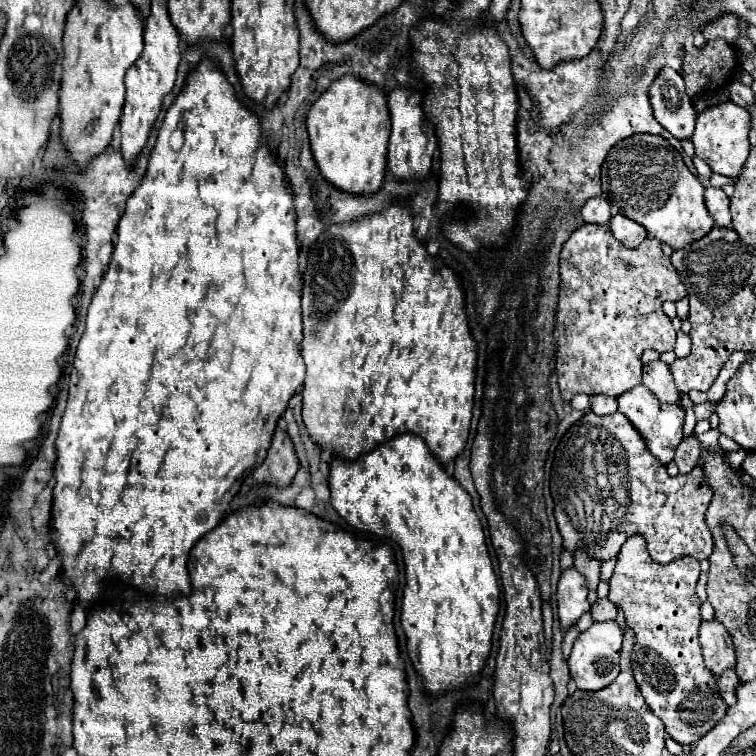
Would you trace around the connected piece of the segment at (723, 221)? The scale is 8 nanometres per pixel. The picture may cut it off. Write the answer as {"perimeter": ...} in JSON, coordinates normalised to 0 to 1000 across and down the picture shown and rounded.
{"perimeter":[[[934,247],[931,263],[934,263],[934,274],[939,284],[944,287],[947,298],[966,300],[966,263],[960,261],[960,255],[947,247]]]}

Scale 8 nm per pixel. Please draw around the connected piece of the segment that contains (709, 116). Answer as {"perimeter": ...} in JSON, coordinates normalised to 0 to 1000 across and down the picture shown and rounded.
{"perimeter":[[[960,134],[960,136],[931,144],[921,157],[921,173],[918,173],[918,181],[915,181],[921,205],[931,216],[937,216],[937,221],[944,229],[976,237],[979,221],[984,218],[989,200],[992,200],[992,189],[989,189],[992,168],[995,168],[992,149],[984,142],[974,139],[971,134]]]}

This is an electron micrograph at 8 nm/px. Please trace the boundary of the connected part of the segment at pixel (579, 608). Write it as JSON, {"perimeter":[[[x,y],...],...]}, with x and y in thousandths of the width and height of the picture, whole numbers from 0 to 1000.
{"perimeter":[[[757,750],[749,753],[738,769],[738,819],[741,819],[741,832],[751,835],[757,827],[765,824],[765,819],[780,806],[775,795],[778,779],[772,771],[772,763]]]}

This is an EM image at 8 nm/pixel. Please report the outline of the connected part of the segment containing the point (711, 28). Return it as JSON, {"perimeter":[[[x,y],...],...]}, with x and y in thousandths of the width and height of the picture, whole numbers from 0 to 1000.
{"perimeter":[[[958,20],[955,25],[950,25],[950,28],[939,30],[937,36],[931,36],[929,46],[934,49],[934,54],[955,52],[966,62],[971,62],[974,54],[979,52],[979,25],[974,25],[971,20]]]}

